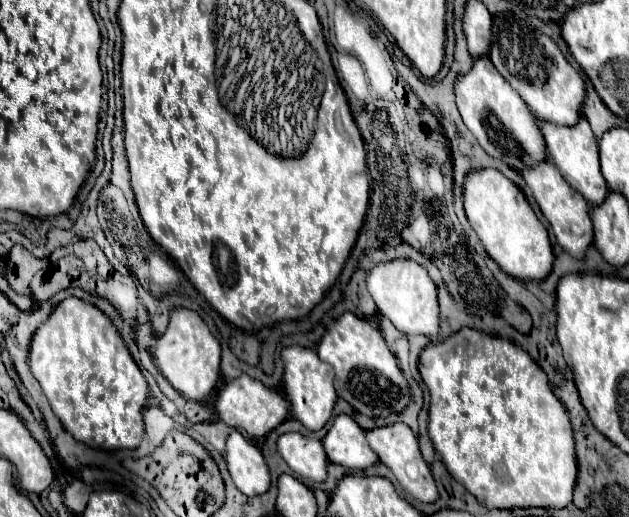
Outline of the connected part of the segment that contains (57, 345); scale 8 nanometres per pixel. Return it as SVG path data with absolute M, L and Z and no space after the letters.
M67 297L65 301L61 301L53 309L49 319L33 335L29 367L33 377L39 381L45 397L49 399L55 415L59 417L63 427L73 435L73 439L105 451L139 447L145 435L143 407L149 397L149 385L141 375L137 363L133 361L113 321L101 309L77 297Z

